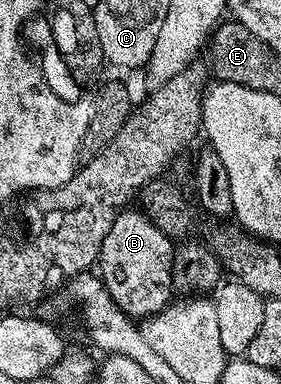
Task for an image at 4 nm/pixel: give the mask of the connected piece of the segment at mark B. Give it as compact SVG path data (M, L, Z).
M125 209L118 213L111 229L107 229L107 237L103 237L99 256L99 274L101 283L111 295L111 301L115 301L115 305L124 315L134 321L140 321L168 307L174 298L175 243L145 216L144 211L129 210Z

